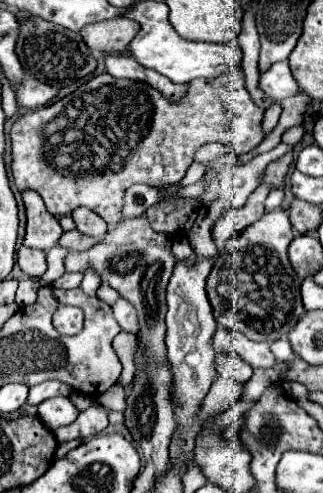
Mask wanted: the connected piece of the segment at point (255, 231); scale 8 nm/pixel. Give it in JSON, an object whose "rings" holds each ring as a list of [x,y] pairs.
{"rings":[[[284,210],[264,214],[258,222],[236,234],[218,254],[206,282],[206,294],[216,322],[236,330],[254,342],[276,342],[304,316],[300,298],[300,278],[288,262],[286,248],[294,238],[292,224]]]}

